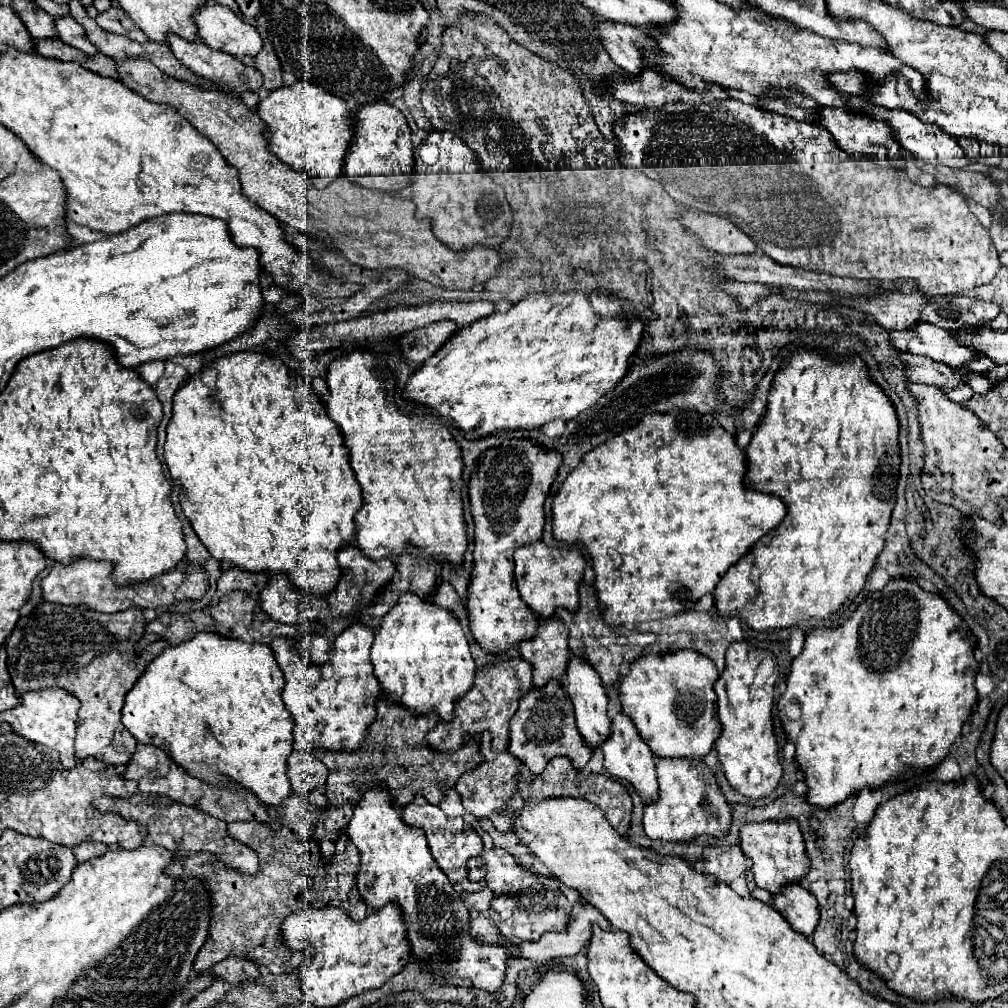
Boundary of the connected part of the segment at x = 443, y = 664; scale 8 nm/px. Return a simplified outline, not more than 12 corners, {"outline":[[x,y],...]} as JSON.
{"outline":[[400,596],[372,644],[382,690],[454,718],[476,664],[456,614]]}

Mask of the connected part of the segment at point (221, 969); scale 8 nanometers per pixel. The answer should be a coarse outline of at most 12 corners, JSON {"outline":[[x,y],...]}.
{"outline":[[230,956],[212,972],[230,984],[248,982],[260,974],[246,956]]}

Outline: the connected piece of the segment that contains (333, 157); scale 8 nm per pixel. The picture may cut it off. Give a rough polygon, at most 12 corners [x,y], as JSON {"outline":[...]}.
{"outline":[[298,82],[256,112],[270,152],[315,188],[340,176],[352,140],[344,100]]}

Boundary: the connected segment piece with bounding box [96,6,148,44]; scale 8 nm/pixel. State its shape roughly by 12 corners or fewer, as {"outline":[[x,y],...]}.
{"outline":[[110,6],[96,16],[108,32],[148,42],[148,36],[132,24],[124,8]]}

